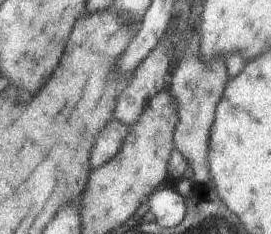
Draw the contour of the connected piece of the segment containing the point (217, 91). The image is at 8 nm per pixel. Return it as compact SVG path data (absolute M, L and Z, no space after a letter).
M195 34L191 40L191 45L184 50L174 74L169 90L178 102L176 114L178 114L178 124L172 134L175 149L182 154L192 165L193 180L198 184L208 184L212 182L210 168L208 168L208 144L210 144L210 129L214 122L216 105L222 98L226 83L229 81L225 60L216 58L212 62L204 62L198 56L198 45Z

